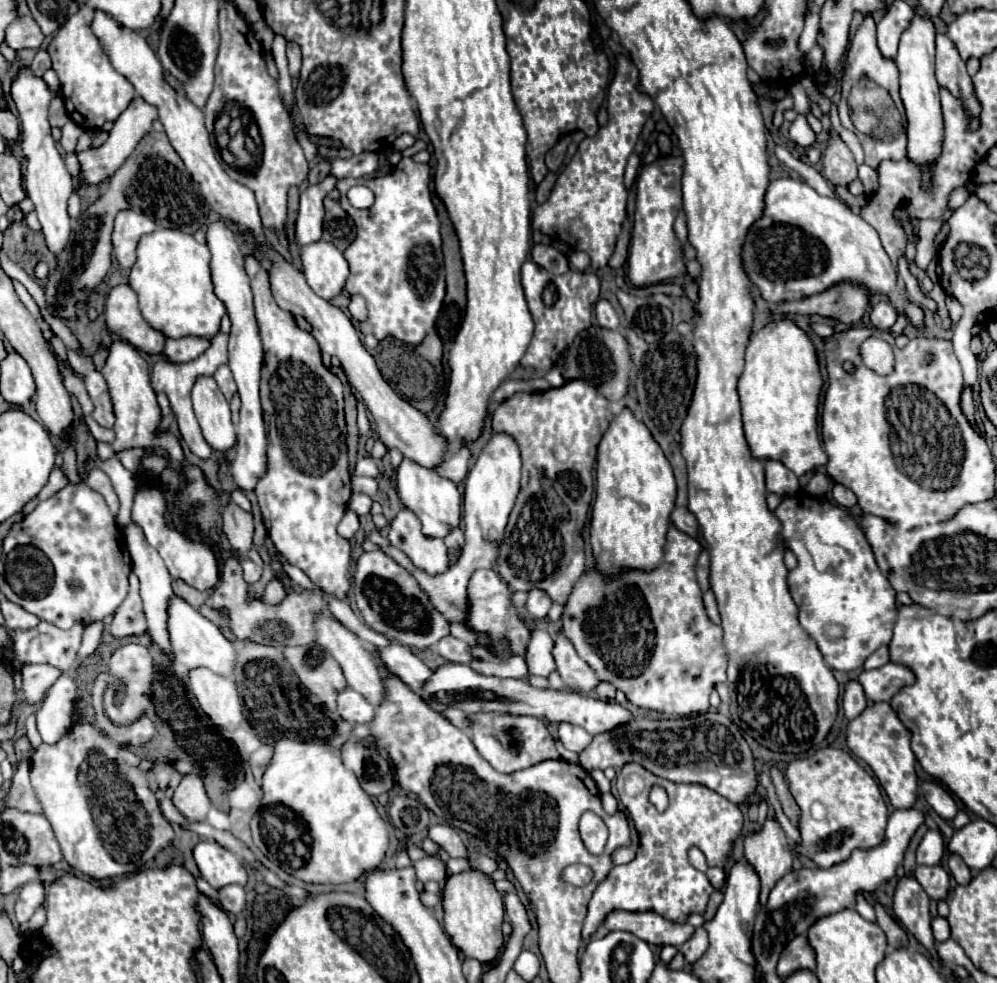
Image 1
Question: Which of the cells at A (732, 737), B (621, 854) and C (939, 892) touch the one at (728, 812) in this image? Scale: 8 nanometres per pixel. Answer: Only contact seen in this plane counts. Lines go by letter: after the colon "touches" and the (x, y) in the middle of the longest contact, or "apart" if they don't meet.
A: touches (681, 782)
B: touches (630, 861)
C: apart

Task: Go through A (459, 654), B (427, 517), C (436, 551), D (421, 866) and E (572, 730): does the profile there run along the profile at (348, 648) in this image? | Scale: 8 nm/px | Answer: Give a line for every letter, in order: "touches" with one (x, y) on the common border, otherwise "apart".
A: apart
B: apart
C: apart
D: apart
E: apart

